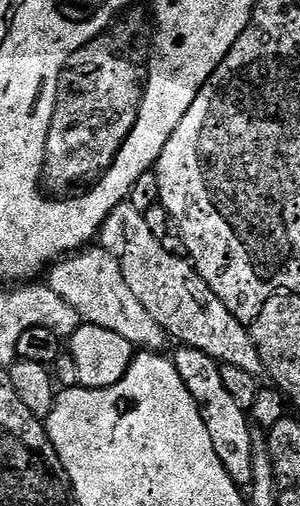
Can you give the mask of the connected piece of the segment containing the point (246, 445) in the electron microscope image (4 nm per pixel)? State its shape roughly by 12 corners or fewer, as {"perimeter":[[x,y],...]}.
{"perimeter":[[176,350],[177,373],[237,488],[252,488],[255,432],[222,365]]}

